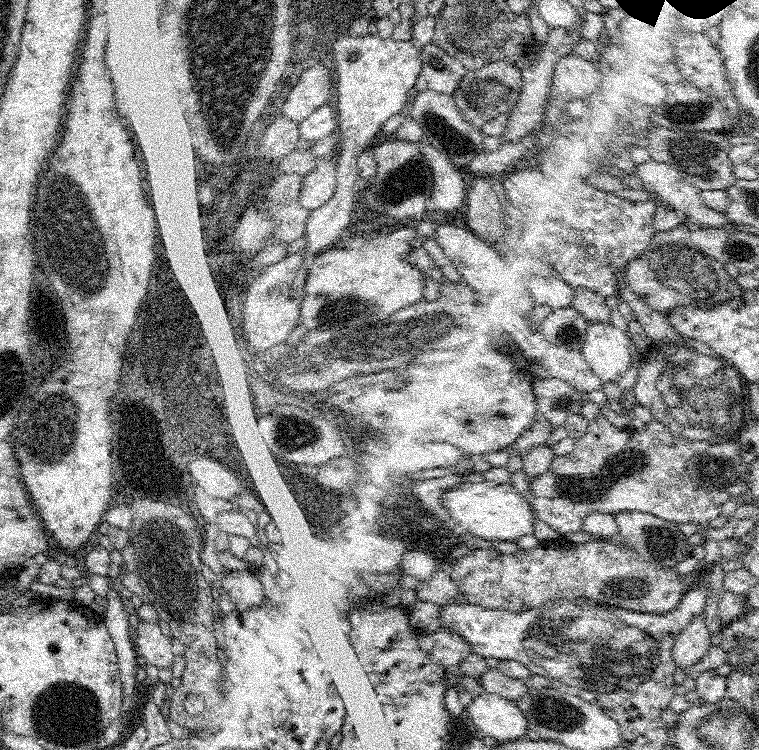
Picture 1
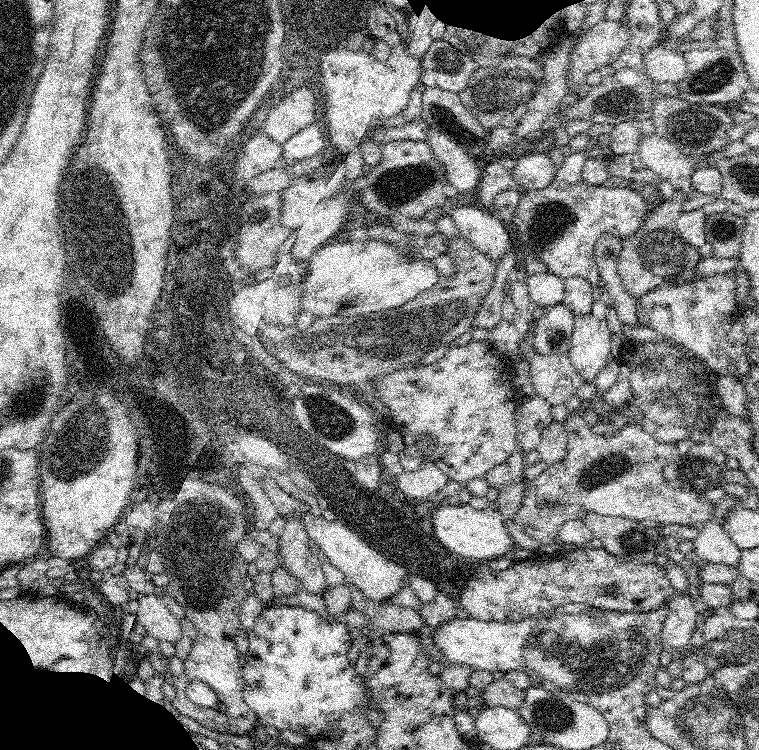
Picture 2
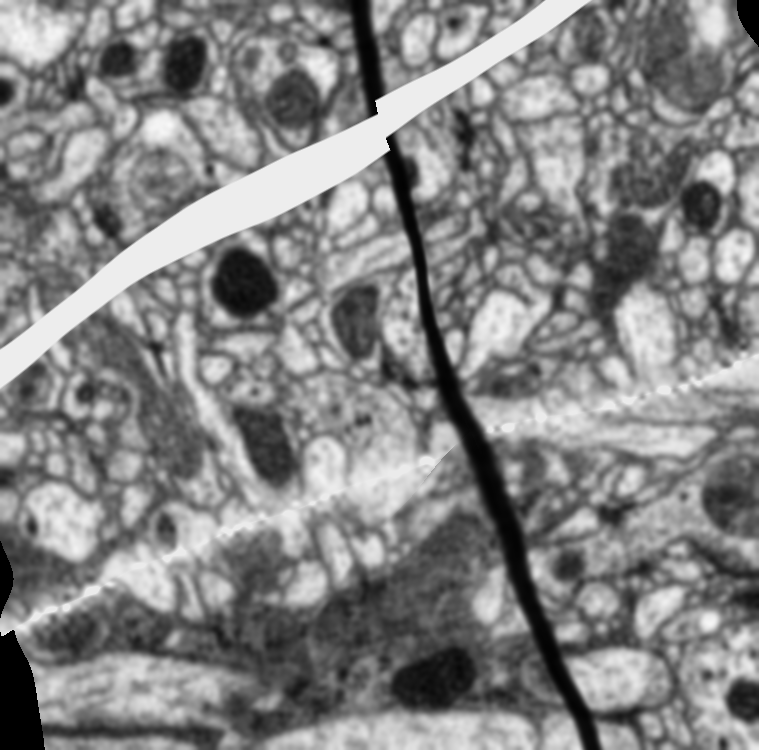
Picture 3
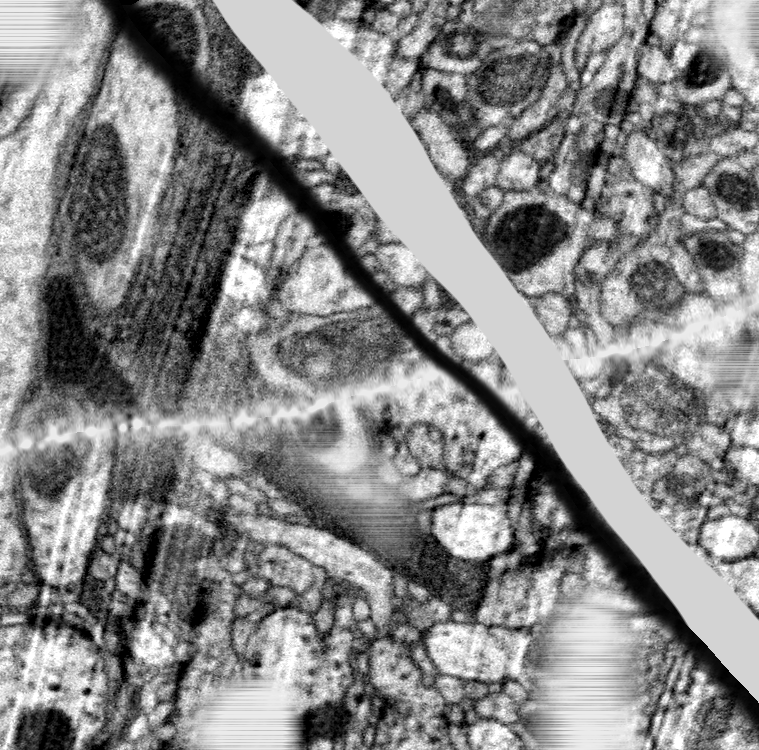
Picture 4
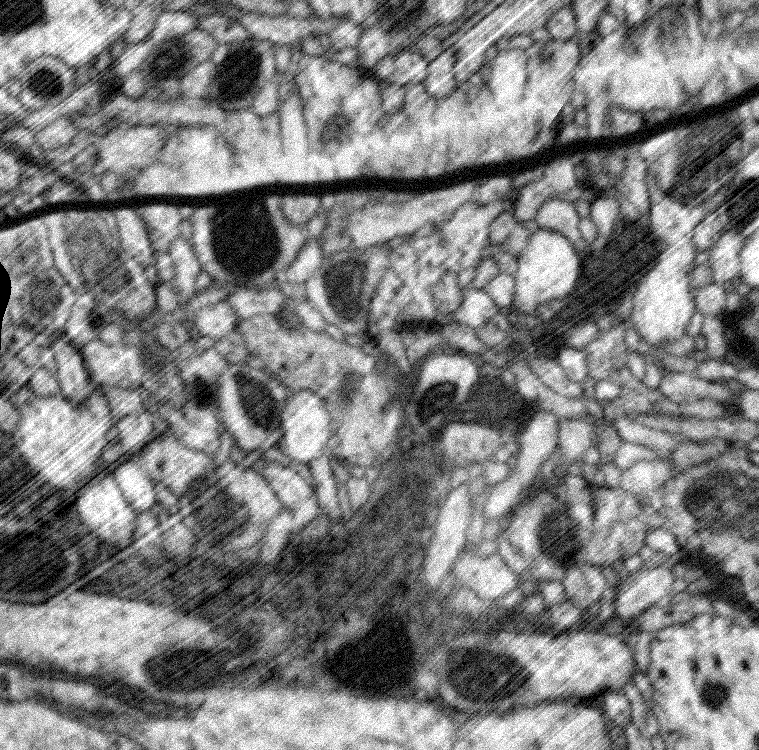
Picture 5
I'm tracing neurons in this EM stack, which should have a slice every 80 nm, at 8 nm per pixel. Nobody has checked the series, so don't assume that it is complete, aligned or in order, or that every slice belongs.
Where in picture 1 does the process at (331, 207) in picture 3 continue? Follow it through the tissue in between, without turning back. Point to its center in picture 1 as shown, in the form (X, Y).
(607, 349)

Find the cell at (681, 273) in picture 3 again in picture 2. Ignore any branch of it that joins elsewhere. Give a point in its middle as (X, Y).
(500, 692)

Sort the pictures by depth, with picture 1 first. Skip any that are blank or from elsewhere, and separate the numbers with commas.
1, 2, 4, 5, 3

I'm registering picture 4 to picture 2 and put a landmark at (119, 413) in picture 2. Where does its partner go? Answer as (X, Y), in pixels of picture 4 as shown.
(88, 408)

